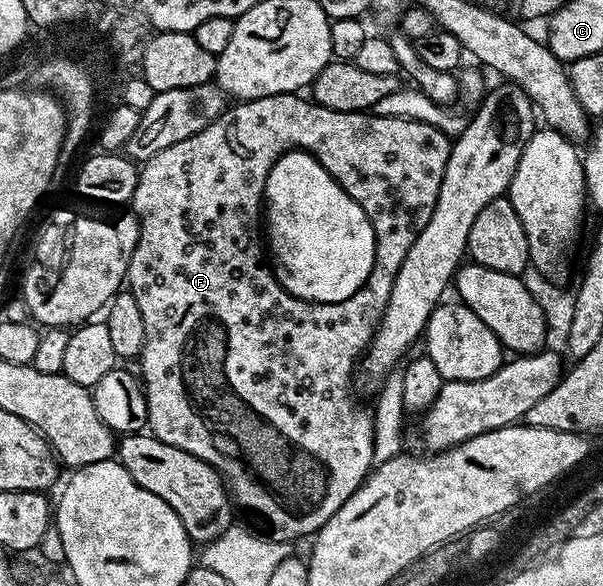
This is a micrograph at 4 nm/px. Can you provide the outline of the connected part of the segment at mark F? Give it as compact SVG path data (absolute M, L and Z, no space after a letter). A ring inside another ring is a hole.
M291 91L245 101L242 105L223 104L215 113L214 110L207 112L202 121L184 135L180 135L180 139L172 139L172 143L164 143L164 147L156 147L128 165L127 186L119 195L116 205L123 222L126 222L126 235L134 245L126 262L125 284L128 292L136 299L136 307L140 307L144 323L140 380L146 394L148 432L151 437L160 439L160 443L168 443L180 451L188 451L188 455L196 455L196 459L204 459L213 469L217 469L222 474L222 484L226 486L226 491L236 502L237 508L239 505L242 509L251 509L258 520L257 528L271 541L293 543L297 537L309 538L317 533L319 527L357 491L372 468L374 457L371 414L367 410L365 413L358 409L357 403L350 398L350 376L354 373L354 364L357 361L359 364L364 350L374 338L375 329L382 322L386 304L392 295L392 283L400 271L400 263L404 263L404 255L408 255L408 247L412 247L416 231L420 231L420 223L424 223L424 215L428 215L432 191L436 191L436 179L440 175L443 152L444 142L433 129L425 129L422 125L413 125L407 121L384 119L370 109L357 109L347 113L328 111L324 107L316 107L305 97ZM294 152L300 154L309 164L315 165L319 173L324 174L341 193L346 194L358 206L374 244L374 266L368 279L351 297L343 301L316 303L294 297L275 280L271 266L264 260L264 247L256 235L256 210L260 205L262 185L266 182L272 166Z

